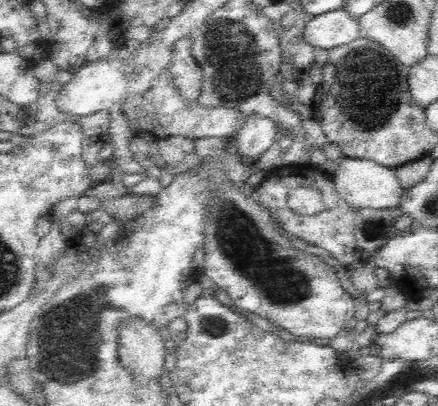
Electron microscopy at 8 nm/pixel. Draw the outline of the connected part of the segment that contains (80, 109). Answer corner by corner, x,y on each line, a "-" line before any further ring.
117,56
98,59
98,61
86,61
56,95
56,104
60,110
69,113
73,118
81,118
103,109
109,110
116,103
121,104
128,89
129,82
120,70

